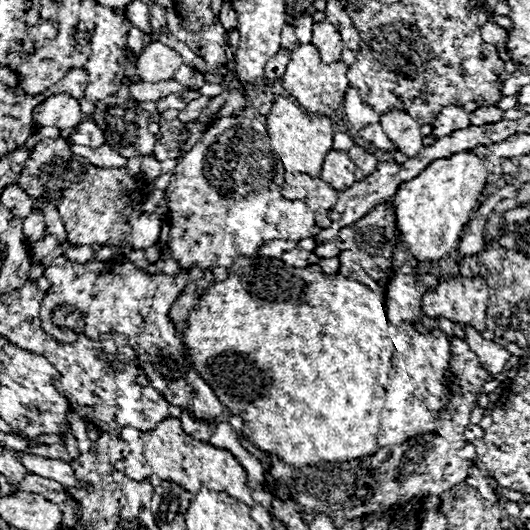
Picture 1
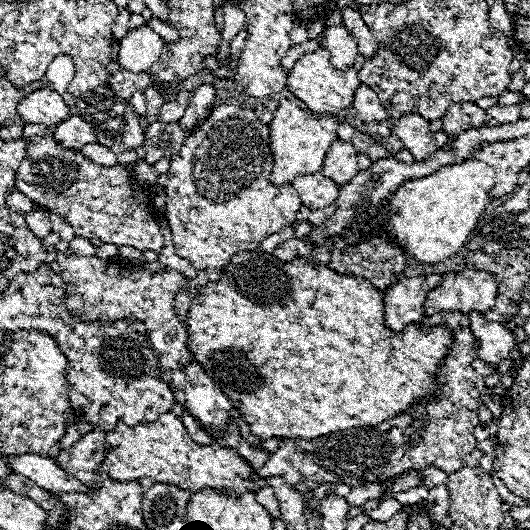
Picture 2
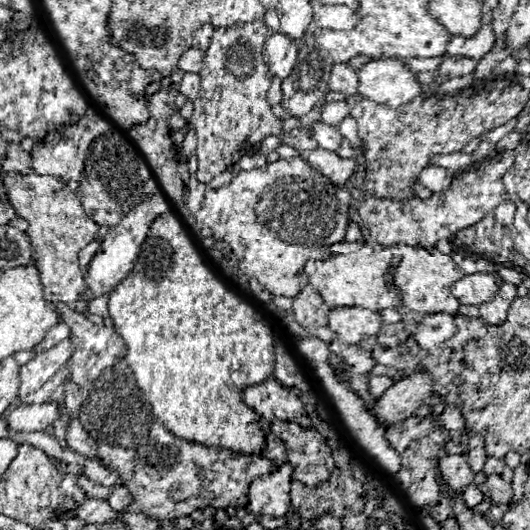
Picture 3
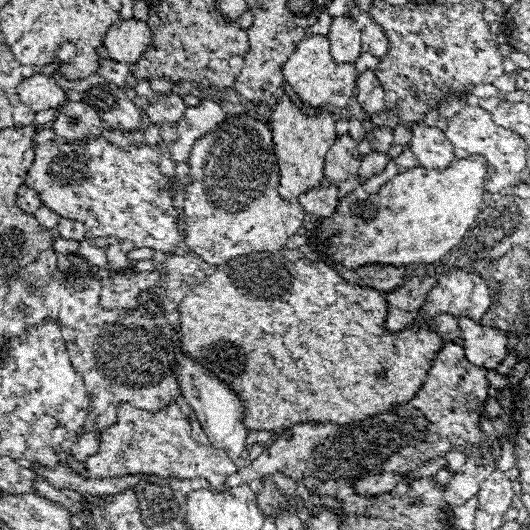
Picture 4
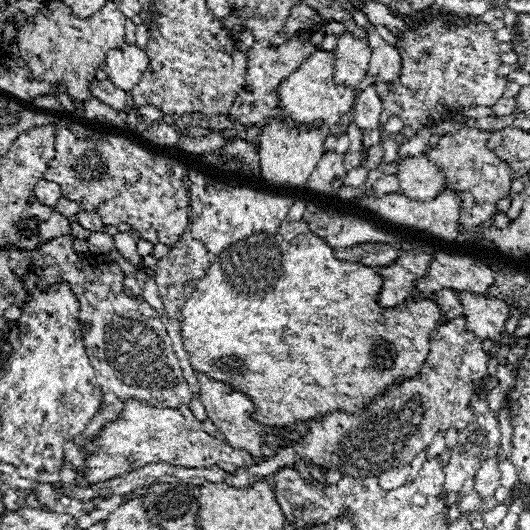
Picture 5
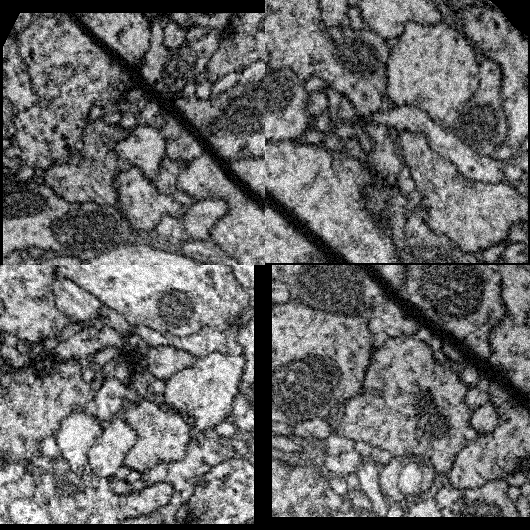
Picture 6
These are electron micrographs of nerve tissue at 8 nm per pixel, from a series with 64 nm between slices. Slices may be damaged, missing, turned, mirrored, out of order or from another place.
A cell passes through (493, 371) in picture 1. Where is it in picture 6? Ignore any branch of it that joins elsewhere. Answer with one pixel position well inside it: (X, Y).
(144, 146)

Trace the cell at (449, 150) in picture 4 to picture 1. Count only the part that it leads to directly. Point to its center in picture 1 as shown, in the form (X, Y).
(400, 127)

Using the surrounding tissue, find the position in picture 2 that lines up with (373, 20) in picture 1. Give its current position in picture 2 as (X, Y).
(384, 20)

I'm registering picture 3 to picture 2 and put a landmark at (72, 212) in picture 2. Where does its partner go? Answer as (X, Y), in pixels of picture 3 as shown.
(211, 84)

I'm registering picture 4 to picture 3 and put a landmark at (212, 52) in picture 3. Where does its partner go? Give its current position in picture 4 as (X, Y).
(43, 193)

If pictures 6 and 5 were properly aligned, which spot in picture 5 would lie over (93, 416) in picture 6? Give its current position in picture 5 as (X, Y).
(379, 85)

